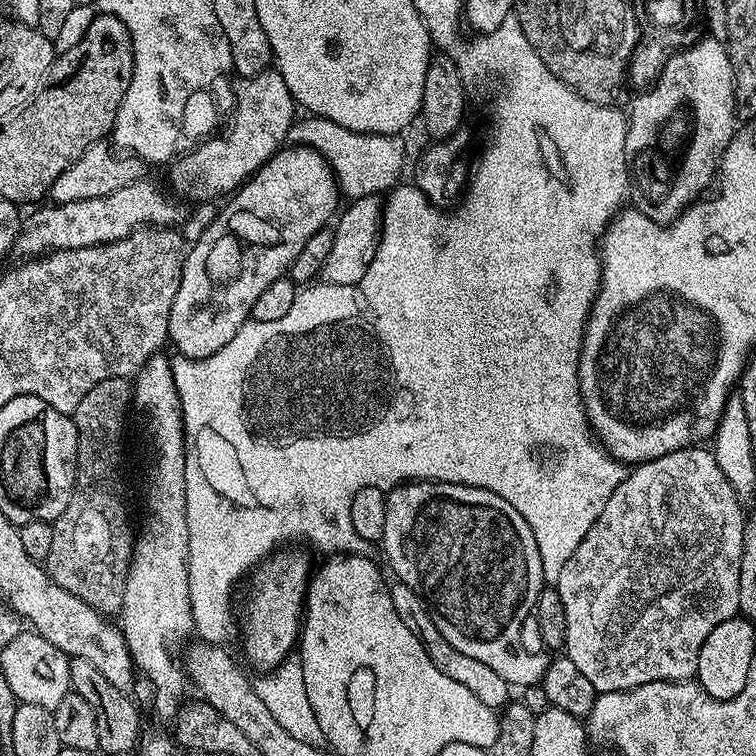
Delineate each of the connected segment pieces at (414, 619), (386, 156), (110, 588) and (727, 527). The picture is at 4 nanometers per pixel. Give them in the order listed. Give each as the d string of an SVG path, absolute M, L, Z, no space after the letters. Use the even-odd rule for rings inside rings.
M396 582L391 585L390 591L394 610L398 610L398 618L402 618L402 622L406 622L406 627L418 638L418 642L422 642L426 654L430 654L430 662L434 662L434 666L438 666L438 670L442 670L442 674L446 674L446 678L466 686L466 690L470 690L470 694L474 694L474 698L478 698L478 702L490 706L493 710L503 709L509 703L510 686L506 682L506 678L502 678L502 674L497 674L493 668L485 666L483 662L477 662L474 658L469 658L467 654L462 654L462 650L454 650L454 646L450 646L450 642L446 642L446 638L442 638L438 626L434 626L432 613L428 611L427 604L414 589Z
M308 114L303 118L297 119L290 126L287 143L321 152L336 176L337 188L349 201L384 194L397 187L401 179L399 176L404 172L404 144L399 135L371 136L369 132L346 130L321 116Z
M129 377L98 382L74 413L78 430L76 481L66 510L52 524L54 542L46 561L48 576L103 617L112 618L124 605L124 587L132 561L134 524L128 521L124 501L124 423L134 404L134 384Z
M704 446L679 448L667 452L664 456L648 460L644 464L635 465L625 475L618 490L610 494L610 502L606 502L606 510L602 510L598 522L590 526L590 534L582 538L578 550L570 554L565 568L558 574L558 582L554 585L558 594L562 594L562 604L566 606L566 642L564 643L566 654L570 662L574 662L574 666L578 666L582 674L586 674L590 686L594 686L597 693L630 690L638 686L646 686L648 682L691 680L695 677L702 642L710 638L714 626L719 626L721 622L726 622L740 612L740 563L746 523L746 512L745 509L740 509L740 504L742 504L741 499L730 486L730 482L726 482L726 474L722 474L716 455Z

